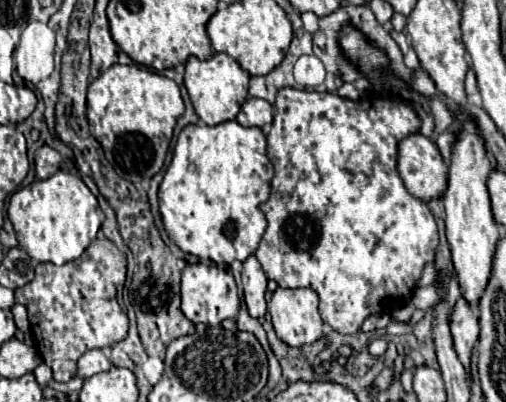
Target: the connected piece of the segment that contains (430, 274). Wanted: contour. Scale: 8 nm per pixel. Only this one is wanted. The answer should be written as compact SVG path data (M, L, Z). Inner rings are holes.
M428 263L424 267L424 273L420 277L420 281L416 283L416 287L426 287L426 285L432 285L436 281L436 265L434 263Z

